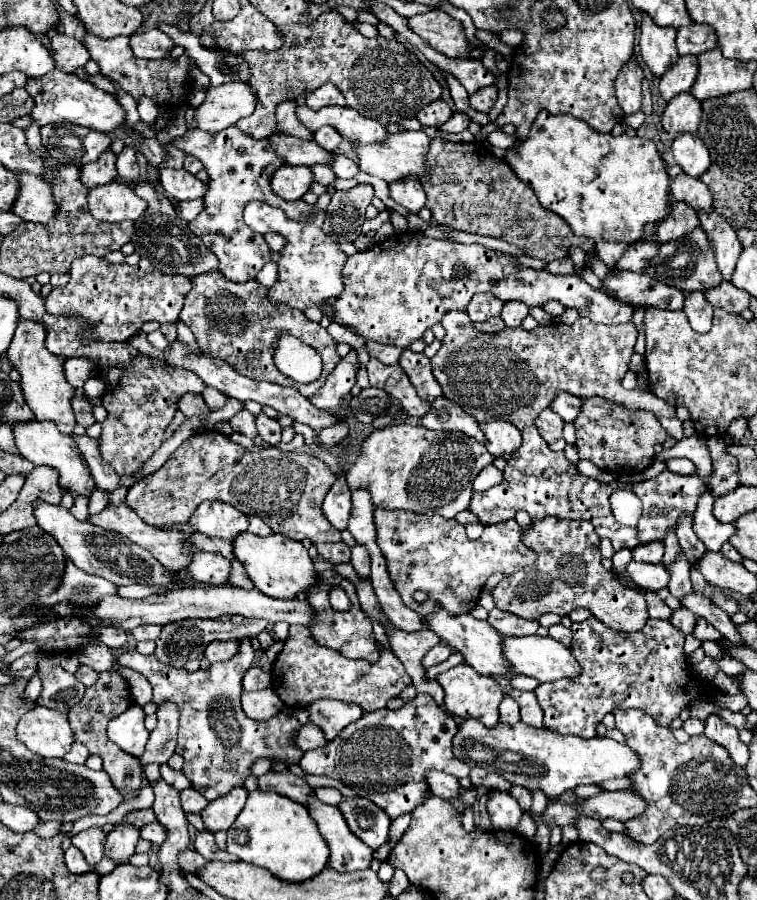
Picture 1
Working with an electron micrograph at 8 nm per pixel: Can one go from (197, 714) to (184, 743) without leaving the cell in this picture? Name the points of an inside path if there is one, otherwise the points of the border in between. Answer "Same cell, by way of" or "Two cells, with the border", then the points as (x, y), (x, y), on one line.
Same cell, by way of (189, 728)

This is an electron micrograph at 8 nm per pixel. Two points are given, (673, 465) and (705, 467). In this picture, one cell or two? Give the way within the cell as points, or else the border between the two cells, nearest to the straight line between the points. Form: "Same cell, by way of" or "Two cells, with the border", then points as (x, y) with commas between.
Two cells, with the border (664, 460), (670, 458), (690, 459), (696, 465), (696, 474)

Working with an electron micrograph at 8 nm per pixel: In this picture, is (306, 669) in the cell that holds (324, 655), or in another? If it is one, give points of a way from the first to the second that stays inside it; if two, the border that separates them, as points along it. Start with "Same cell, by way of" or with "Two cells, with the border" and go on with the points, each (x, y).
Same cell, by way of (314, 661)

